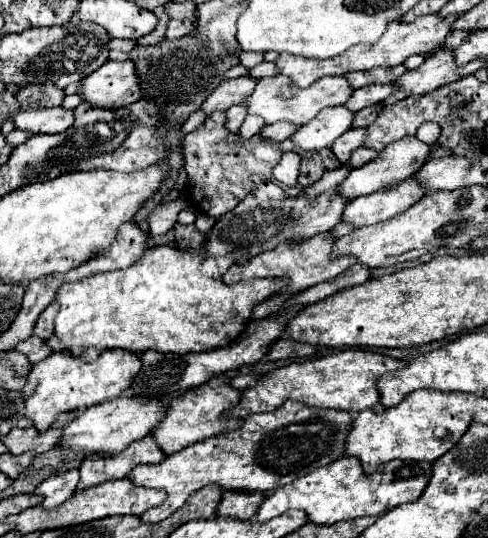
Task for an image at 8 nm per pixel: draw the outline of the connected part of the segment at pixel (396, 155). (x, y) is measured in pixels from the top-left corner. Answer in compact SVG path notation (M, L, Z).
M404 137L402 141L390 143L384 151L378 153L376 159L372 159L370 163L366 163L358 169L352 169L352 173L340 183L340 195L354 199L354 197L360 197L360 195L370 195L374 191L380 191L384 185L400 183L400 181L412 177L430 159L430 153L432 153L432 147L418 141L416 137Z

